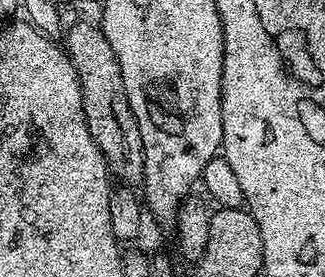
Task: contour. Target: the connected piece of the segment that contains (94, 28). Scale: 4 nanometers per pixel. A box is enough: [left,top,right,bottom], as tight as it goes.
[64,20,144,187]

